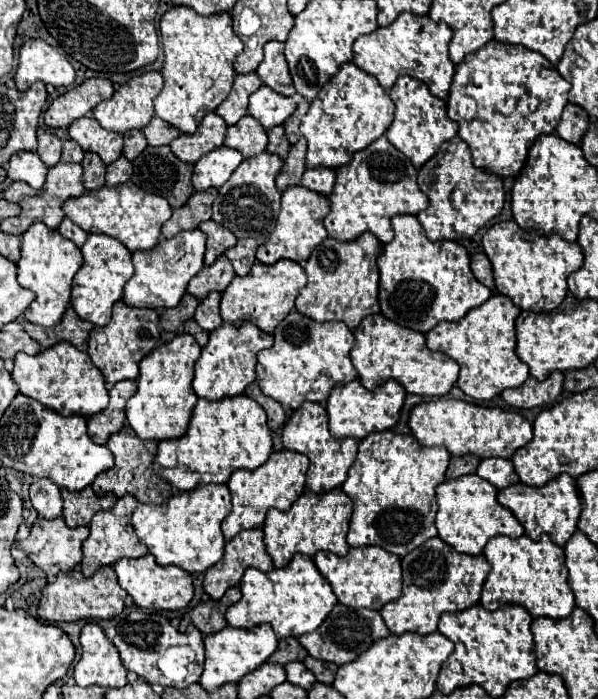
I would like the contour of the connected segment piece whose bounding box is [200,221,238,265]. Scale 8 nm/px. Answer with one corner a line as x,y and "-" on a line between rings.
204,221
204,223
200,225
200,231
204,231
206,237
208,237
206,257
204,257
204,263
206,263
206,265
212,265
212,263
216,261
216,257
220,257
226,249
234,247
236,241
238,241
228,229
224,229
222,225
218,225
218,223
214,223
214,221

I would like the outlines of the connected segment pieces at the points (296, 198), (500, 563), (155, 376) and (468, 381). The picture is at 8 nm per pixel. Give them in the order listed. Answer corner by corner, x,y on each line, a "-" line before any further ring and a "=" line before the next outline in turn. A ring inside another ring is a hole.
290,187
282,193
282,211
278,215
276,227
270,235
270,239
258,247
258,261
264,265
274,265
280,259
290,259
296,263
302,263
310,257
310,253
314,251
314,247
318,247
326,237
326,229
324,229
324,217
326,213
330,213
330,201
328,197
322,197
320,193
314,193
310,189
304,187
=
522,535
518,539
494,537
484,547
484,557
490,563
492,571
484,583
480,605
488,611
498,609
500,605
522,605
532,617
552,617
564,619
572,613
574,593
568,585
568,569
564,565
564,551
548,535
542,535
540,541
532,541
=
188,333
174,337
170,343
154,349
148,357
140,361
138,391
126,403
126,417
130,427
140,439
178,439
186,433
192,409
198,401
192,389
194,365
200,357
200,347
=
494,293
486,303
468,311
456,323
440,323
432,331
426,333
426,345
432,351
446,353
460,365
458,385
460,389
472,397
488,401
500,395
504,389
520,387
528,379
528,367
518,359
516,347
516,331
514,321
520,315
520,309
508,299

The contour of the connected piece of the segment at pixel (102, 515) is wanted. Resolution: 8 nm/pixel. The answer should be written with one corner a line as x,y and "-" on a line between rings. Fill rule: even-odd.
124,495
124,497
120,497
120,499
116,501
116,505
114,505
110,511
98,511
98,513
94,515
94,519
92,519
92,523
90,523
90,535
88,535
88,539
84,541
84,545
82,545
84,559
82,559
82,563
80,563
80,571
82,571
86,577
92,577
92,575
94,575
100,567
104,567
104,565
114,565
114,563
116,563
118,559
122,559
122,557
130,557
130,559
134,557
134,559
138,559
138,557
148,555
146,545
142,545
142,543
138,541
134,529
132,529
132,527
124,529
124,527
120,525
122,517
128,515
128,513
132,513
132,511
136,509
136,505
138,505
138,501
136,501
132,495

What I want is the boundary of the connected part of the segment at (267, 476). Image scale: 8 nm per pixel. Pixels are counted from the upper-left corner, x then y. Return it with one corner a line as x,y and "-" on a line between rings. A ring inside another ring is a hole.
294,451
272,453
270,459
254,471
246,471
246,469
234,471
228,481
228,489
232,495
232,511
222,523
222,533
226,541
234,539
244,529
262,527
268,509
272,507
280,511
290,509
290,505
304,493
306,471
308,471
308,459
302,453
294,453

